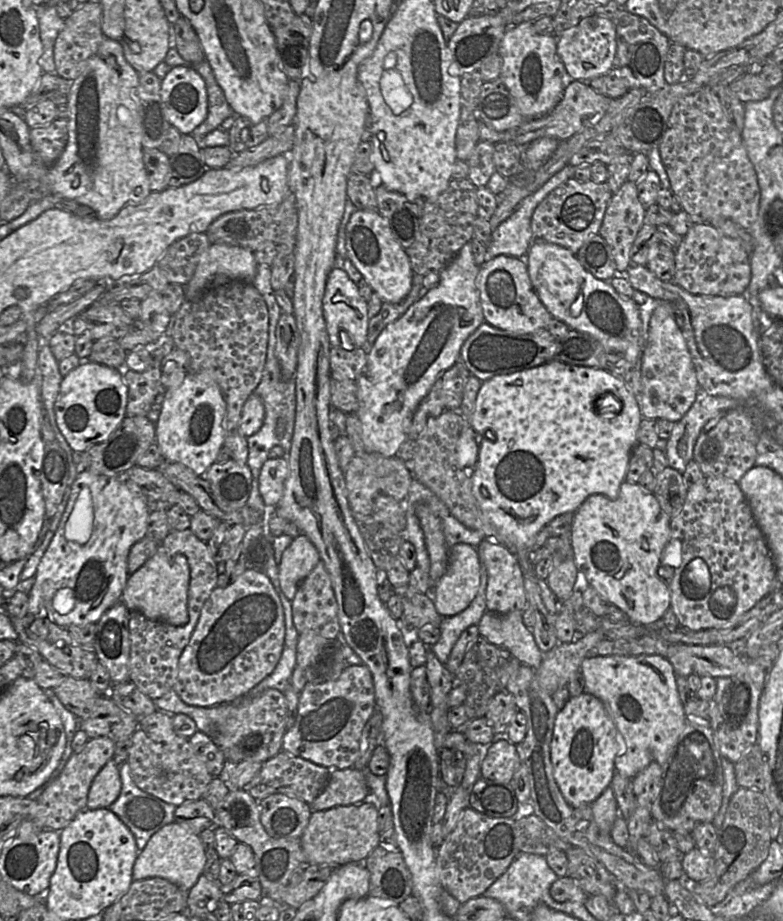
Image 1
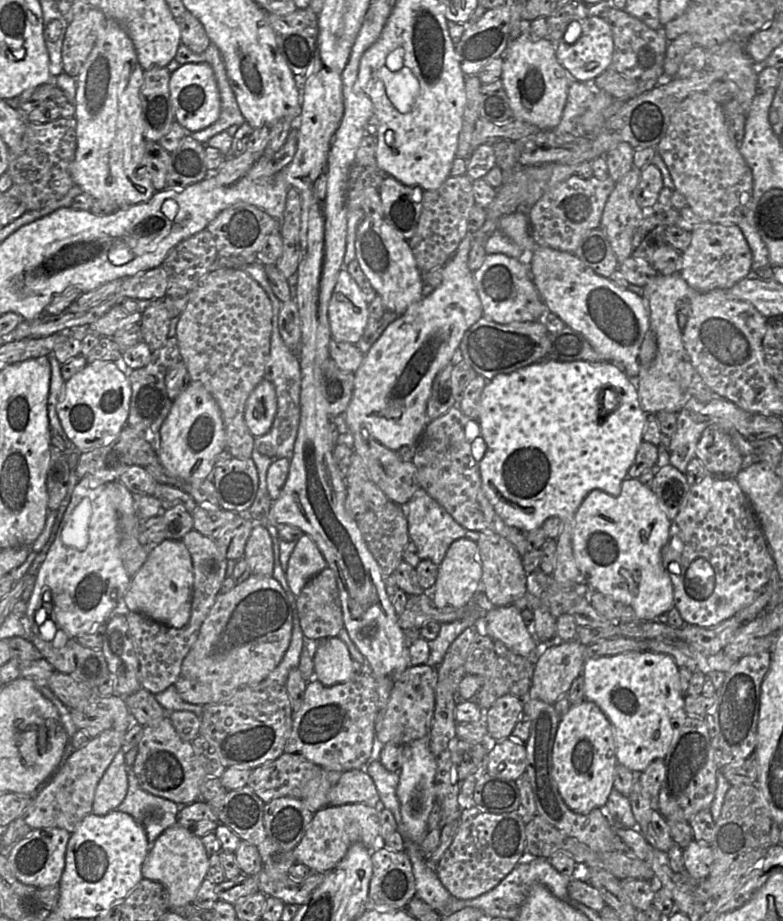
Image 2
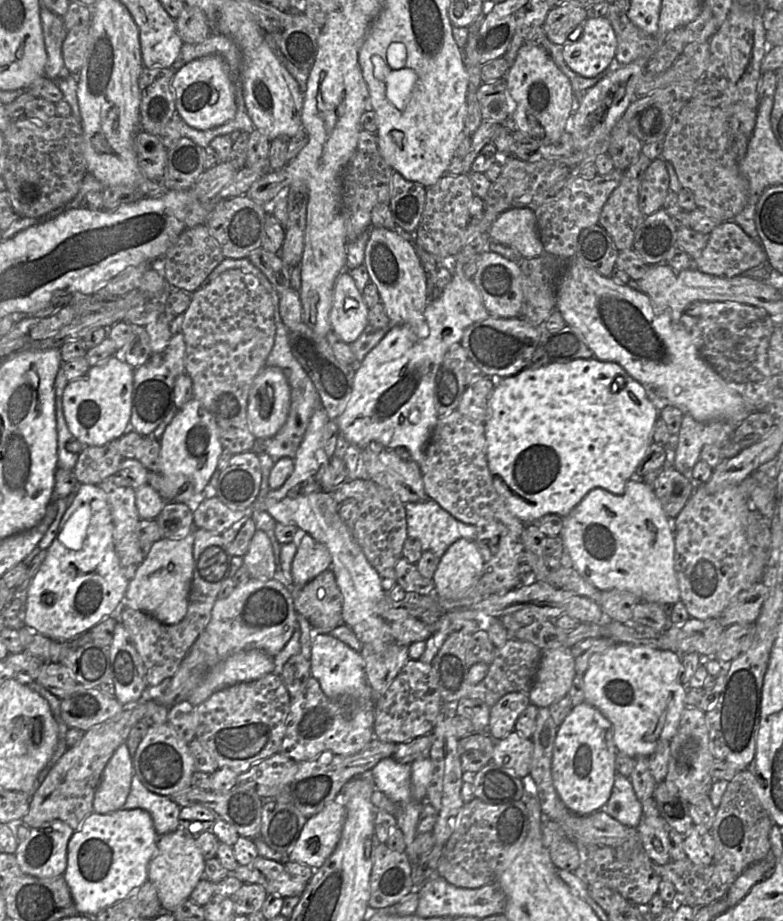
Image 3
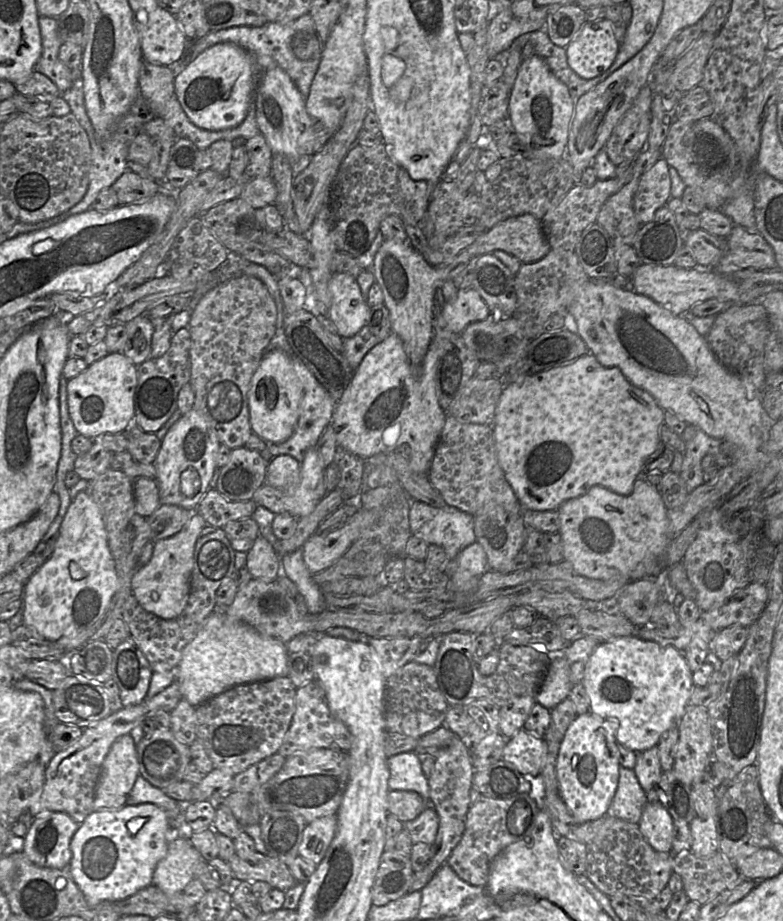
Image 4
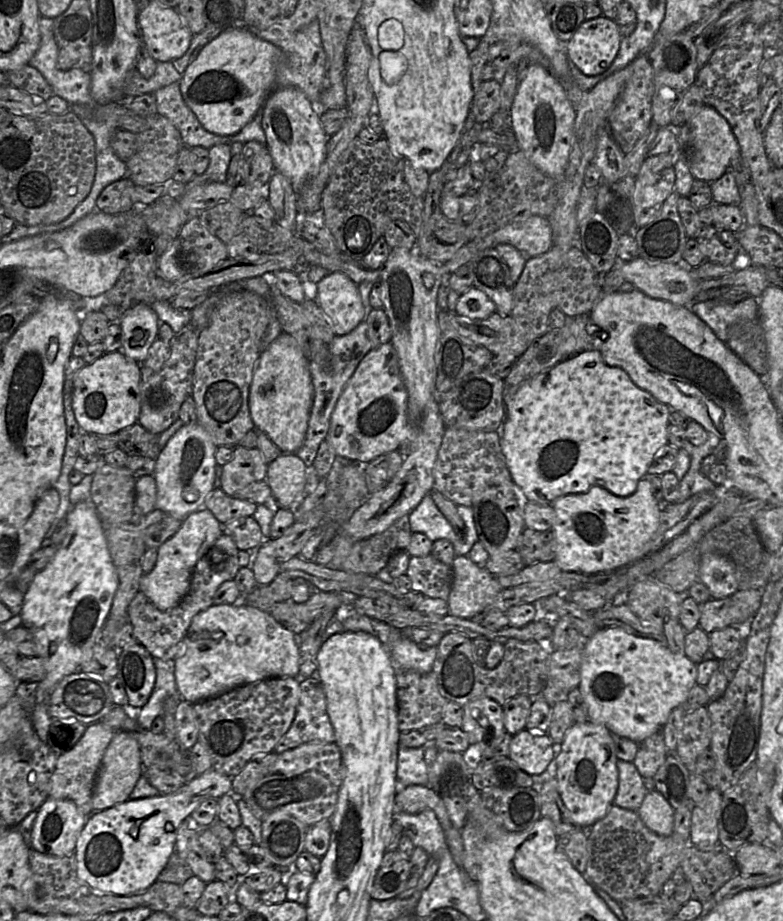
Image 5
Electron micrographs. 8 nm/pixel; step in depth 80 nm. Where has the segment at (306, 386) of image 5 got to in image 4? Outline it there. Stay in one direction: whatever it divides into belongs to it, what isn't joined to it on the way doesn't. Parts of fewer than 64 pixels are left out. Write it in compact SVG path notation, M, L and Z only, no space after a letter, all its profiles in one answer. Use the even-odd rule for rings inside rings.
M281 350L266 353L254 373L248 391L248 406L252 432L267 443L282 443L293 434L299 418L303 386L298 379L290 355Z

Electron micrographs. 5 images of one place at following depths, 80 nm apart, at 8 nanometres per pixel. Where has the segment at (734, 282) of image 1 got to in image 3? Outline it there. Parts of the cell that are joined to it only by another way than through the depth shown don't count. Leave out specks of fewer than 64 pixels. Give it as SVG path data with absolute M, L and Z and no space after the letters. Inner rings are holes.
M734 221L718 224L708 235L708 243L701 255L693 259L693 268L702 273L732 278L745 271L767 263L767 254L759 242L749 237Z

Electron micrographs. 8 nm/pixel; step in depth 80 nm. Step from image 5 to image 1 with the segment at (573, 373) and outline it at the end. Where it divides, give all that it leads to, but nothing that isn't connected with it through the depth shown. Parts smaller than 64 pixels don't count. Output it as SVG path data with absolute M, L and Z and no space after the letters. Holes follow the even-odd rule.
M553 360L511 374L497 375L482 382L477 393L473 413L469 418L466 418L476 434L475 441L478 445L477 460L472 471L473 495L483 513L488 516L499 531L501 544L508 547L515 555L517 550L530 550L538 532L543 527L546 527L558 515L568 512L575 513L590 495L602 494L609 499L615 499L625 480L631 452L638 443L637 432L642 418L637 398L629 391L623 381L601 369ZM603 399L617 401L618 412L598 410L598 403L602 403Z

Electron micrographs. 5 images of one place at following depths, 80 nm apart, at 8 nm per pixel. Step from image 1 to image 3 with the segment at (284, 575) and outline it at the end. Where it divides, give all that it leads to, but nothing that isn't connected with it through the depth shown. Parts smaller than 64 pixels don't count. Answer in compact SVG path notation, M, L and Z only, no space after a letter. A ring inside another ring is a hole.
M307 533L298 538L292 562L293 589L300 590L313 578L331 568L332 557L325 545Z

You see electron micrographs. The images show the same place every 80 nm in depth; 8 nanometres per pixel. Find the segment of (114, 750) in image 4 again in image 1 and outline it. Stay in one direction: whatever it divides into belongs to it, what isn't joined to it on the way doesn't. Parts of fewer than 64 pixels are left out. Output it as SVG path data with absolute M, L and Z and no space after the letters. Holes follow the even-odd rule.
M110 759L91 783L87 808L91 810L108 808L116 801L121 792L119 766Z

